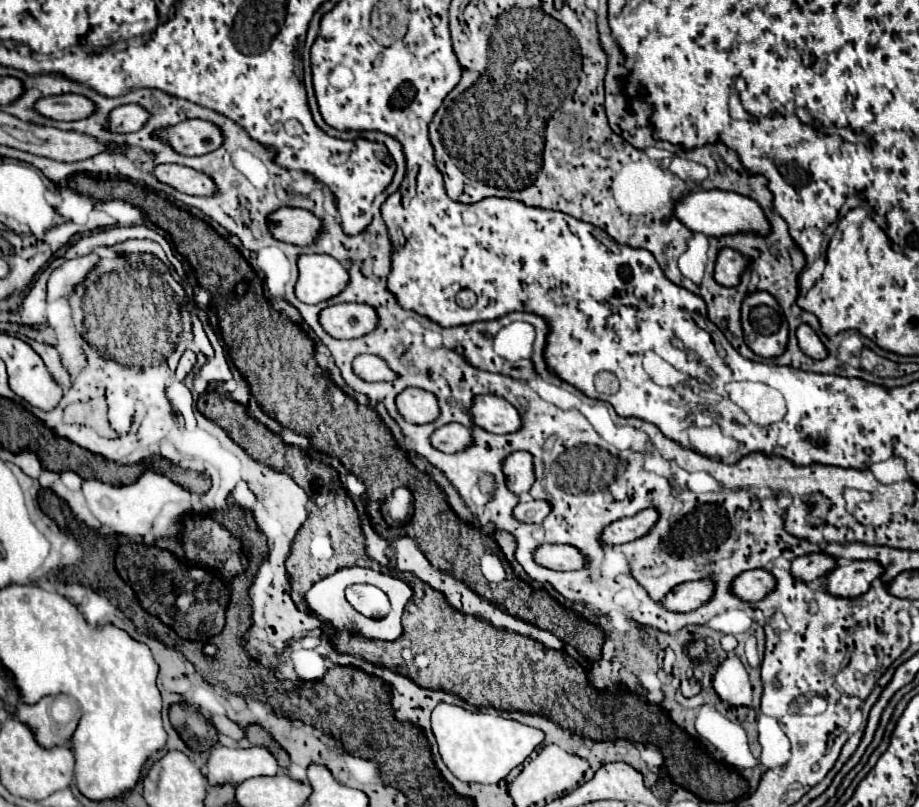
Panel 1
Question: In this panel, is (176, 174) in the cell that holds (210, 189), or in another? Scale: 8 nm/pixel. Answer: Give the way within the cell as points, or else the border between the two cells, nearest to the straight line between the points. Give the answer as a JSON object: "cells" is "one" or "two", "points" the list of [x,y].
{"cells":"one","points":[[205,191]]}

